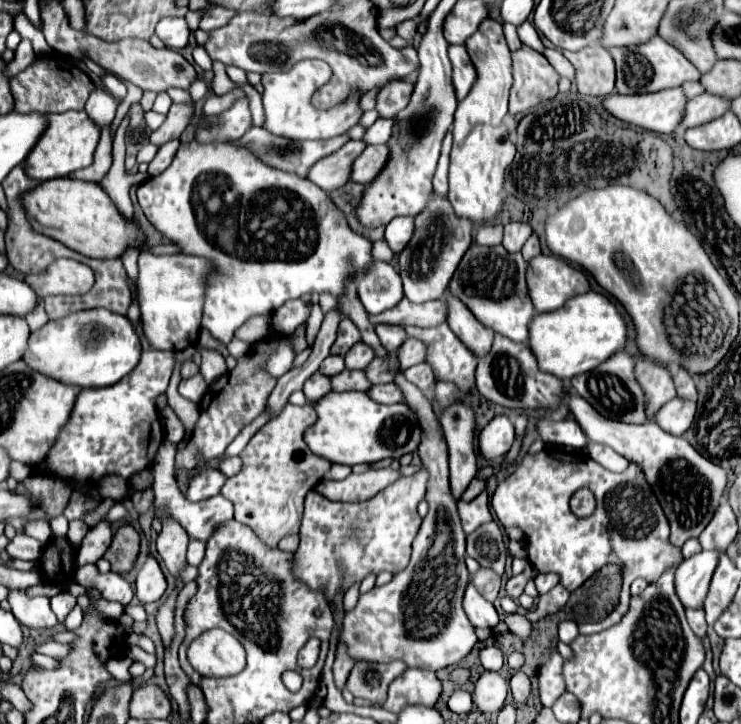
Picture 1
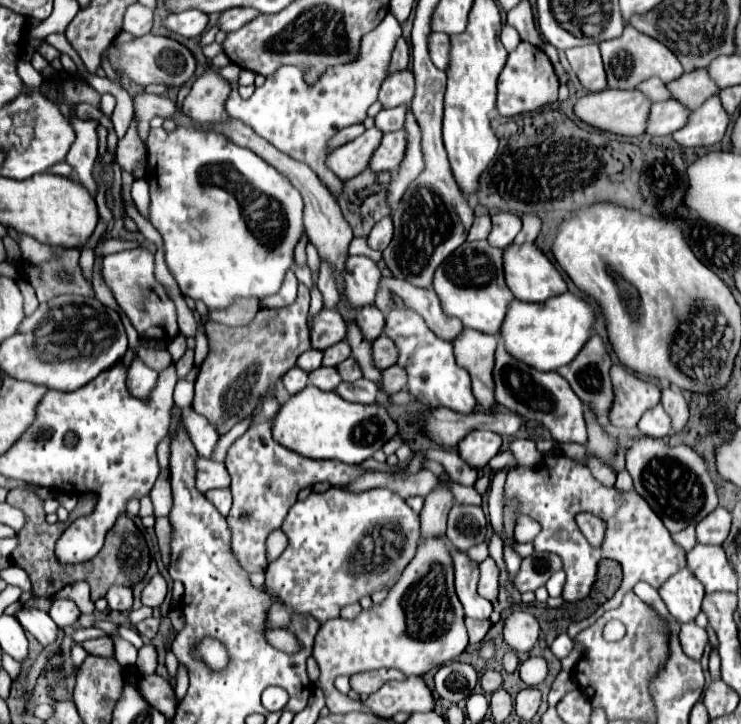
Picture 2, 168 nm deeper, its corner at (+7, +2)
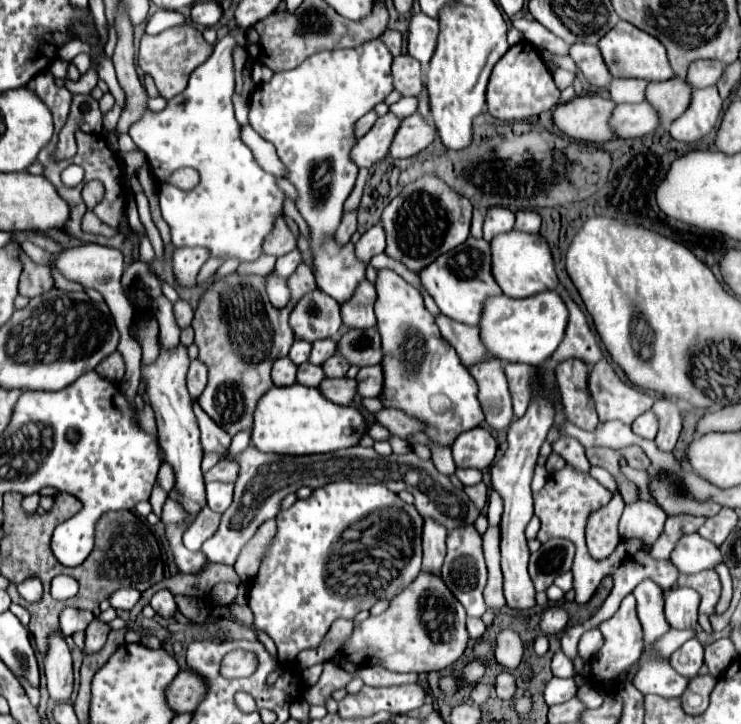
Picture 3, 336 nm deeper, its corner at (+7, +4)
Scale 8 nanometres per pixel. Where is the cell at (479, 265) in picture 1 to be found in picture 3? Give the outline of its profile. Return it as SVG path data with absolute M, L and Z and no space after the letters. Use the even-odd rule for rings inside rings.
M469 237L463 245L439 255L419 273L419 277L429 295L435 299L439 311L465 325L479 325L485 299L503 293L491 273L491 245L485 239L475 237Z

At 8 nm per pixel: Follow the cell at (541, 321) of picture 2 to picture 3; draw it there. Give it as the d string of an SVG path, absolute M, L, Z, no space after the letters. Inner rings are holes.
M545 291L525 299L511 299L505 295L489 297L485 301L483 319L479 327L481 327L483 345L493 357L499 357L503 363L519 361L539 367L561 345L565 337L567 321L569 321L569 311L563 297L557 291Z

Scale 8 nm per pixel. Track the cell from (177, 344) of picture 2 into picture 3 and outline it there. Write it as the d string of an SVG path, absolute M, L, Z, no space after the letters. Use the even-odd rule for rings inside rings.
M179 299L179 301L173 305L173 309L175 309L177 325L179 325L181 329L189 327L189 325L191 325L191 319L193 319L193 311L191 311L191 307L189 307L183 299Z

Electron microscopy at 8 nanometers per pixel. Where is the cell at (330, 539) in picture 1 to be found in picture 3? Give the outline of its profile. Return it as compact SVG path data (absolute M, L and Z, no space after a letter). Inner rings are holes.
M337 481L337 483L327 483L319 489L315 489L311 493L311 497L307 499L297 499L289 509L281 511L277 515L277 537L267 553L267 557L263 559L263 565L259 567L259 573L257 577L253 579L251 583L251 589L249 589L249 609L253 611L253 617L255 617L255 627L265 631L277 645L277 653L279 653L279 661L289 665L295 655L303 649L309 649L309 647L317 647L325 633L329 631L331 623L339 617L347 617L347 619L353 619L359 611L363 609L371 609L373 603L377 599L391 599L395 597L397 593L401 593L415 577L417 573L421 571L421 527L423 527L423 517L417 513L417 509L413 505L407 505L403 503L393 491L389 491L387 487L375 483L375 485L367 485L367 483L351 483L351 481Z

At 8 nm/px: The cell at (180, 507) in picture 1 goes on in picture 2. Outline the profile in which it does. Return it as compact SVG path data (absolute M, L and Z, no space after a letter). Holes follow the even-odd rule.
M229 489L207 491L207 499L209 499L219 511L229 511L229 509L231 509L231 491L229 491Z

